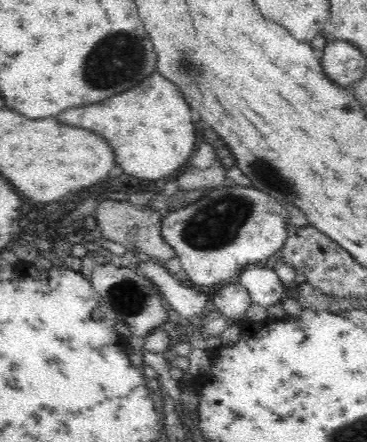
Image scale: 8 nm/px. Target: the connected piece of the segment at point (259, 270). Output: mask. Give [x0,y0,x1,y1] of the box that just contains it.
[238,266,297,308]

